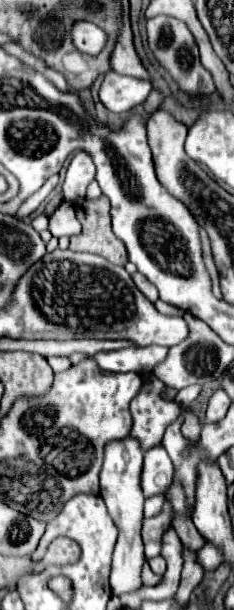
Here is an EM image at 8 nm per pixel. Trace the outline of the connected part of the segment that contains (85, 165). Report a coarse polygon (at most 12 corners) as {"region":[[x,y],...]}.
{"region":[[78,152],[66,170],[64,200],[84,198],[96,176],[86,152]]}

